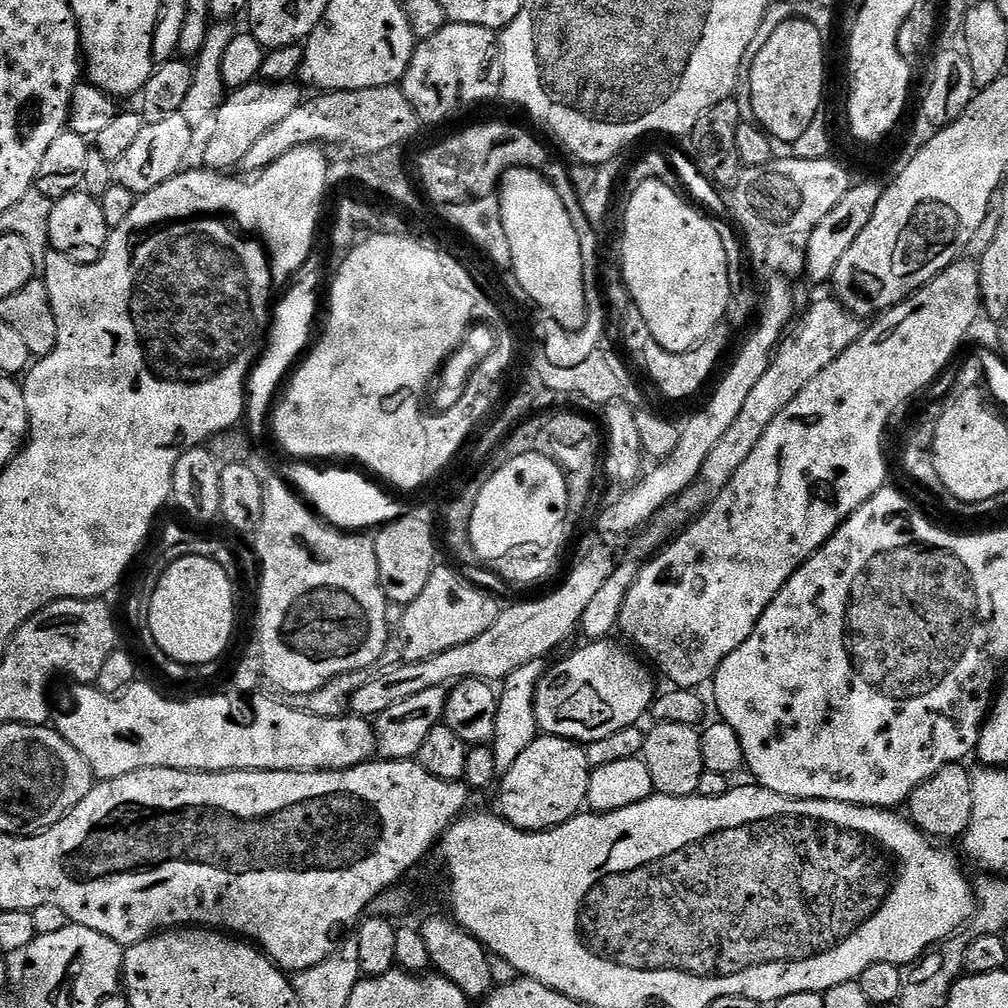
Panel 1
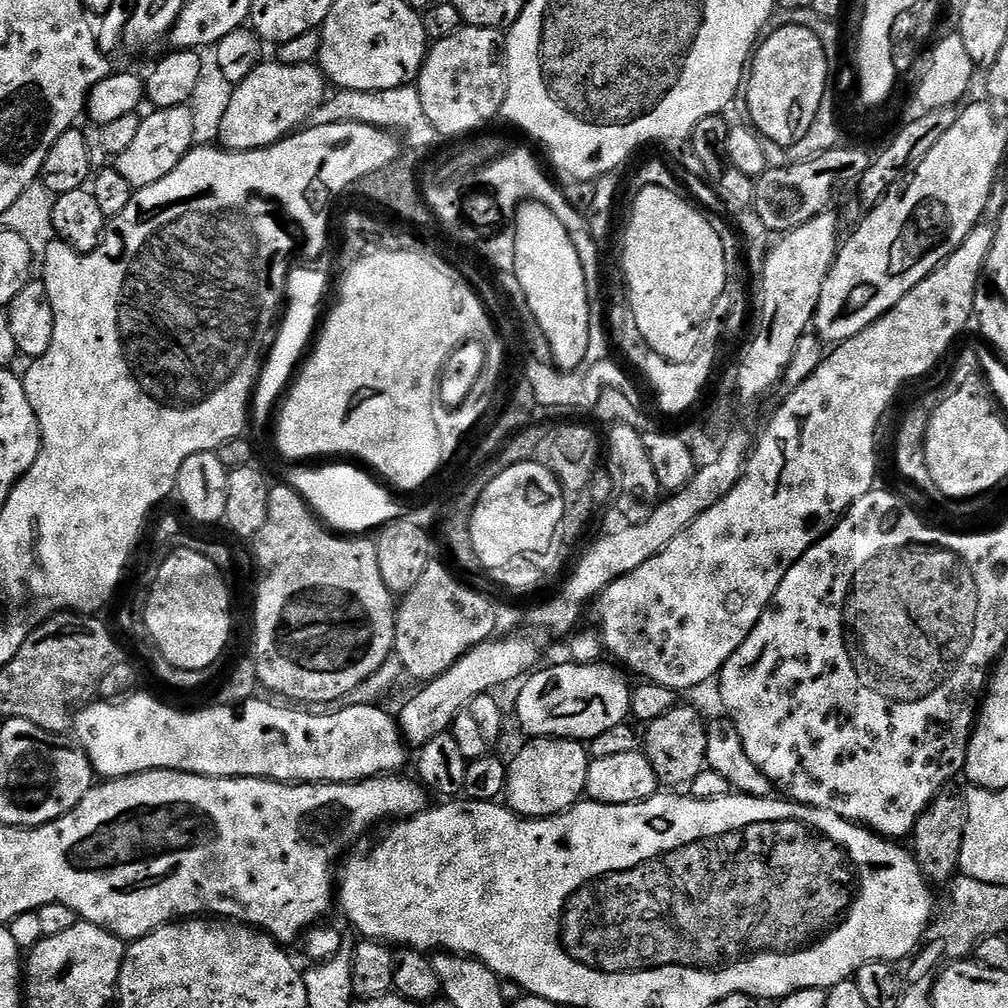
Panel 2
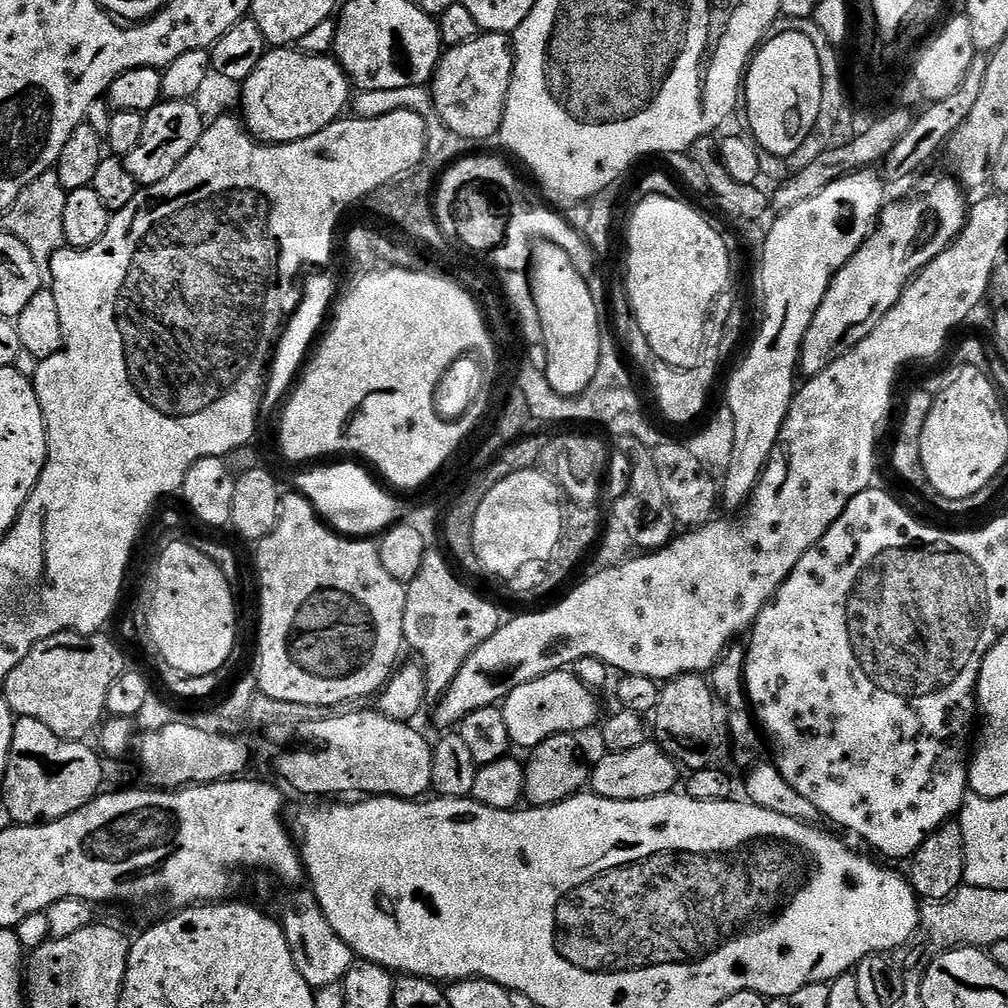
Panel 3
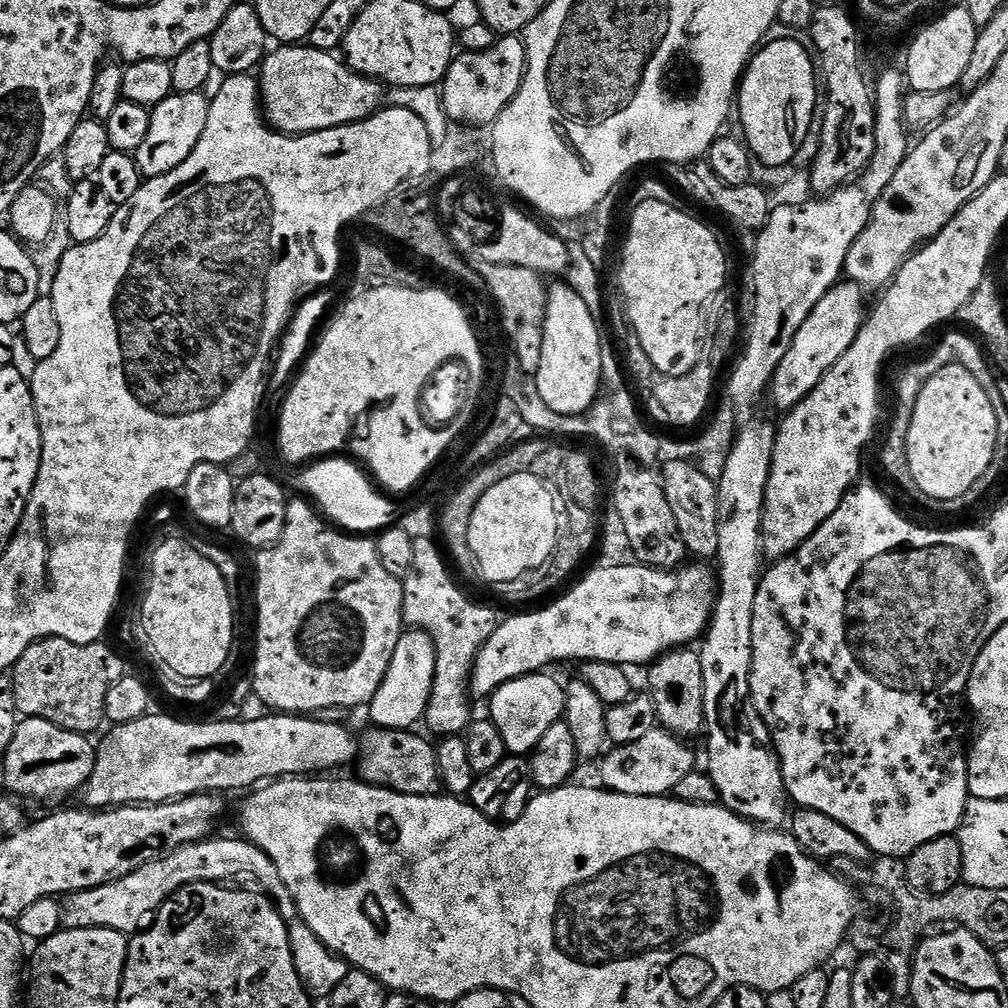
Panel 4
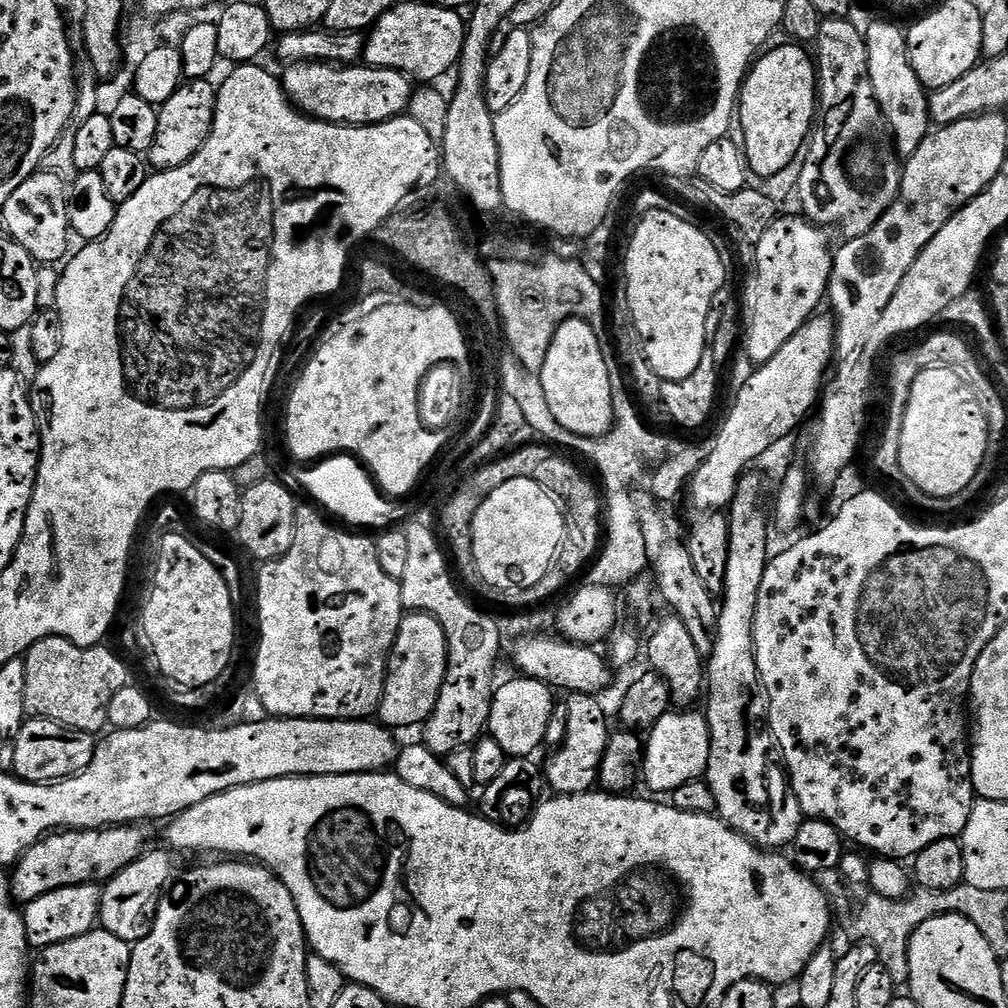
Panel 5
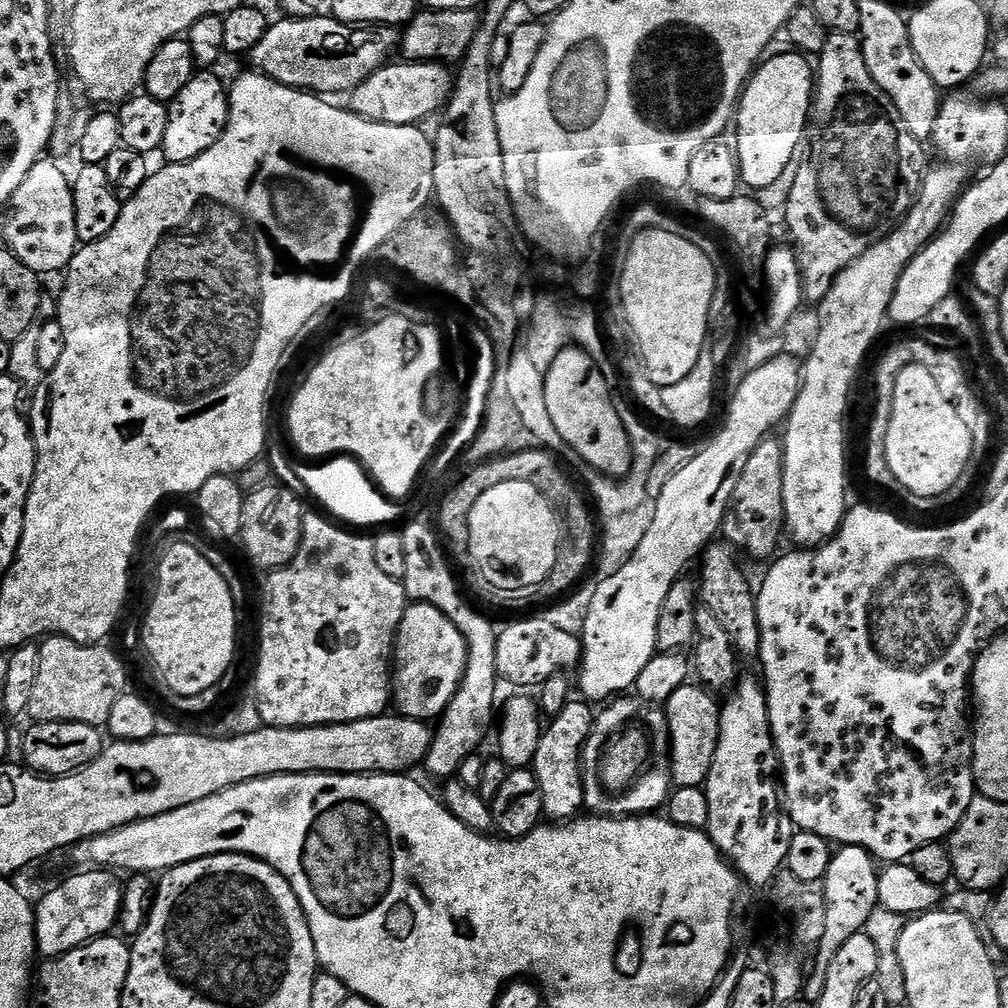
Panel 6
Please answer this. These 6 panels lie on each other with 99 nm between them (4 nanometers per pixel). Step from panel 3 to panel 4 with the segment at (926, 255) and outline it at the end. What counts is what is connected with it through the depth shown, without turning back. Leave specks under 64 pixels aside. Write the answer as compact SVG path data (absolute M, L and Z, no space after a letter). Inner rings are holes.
M837 282L824 295L822 302L814 306L810 318L802 322L802 330L794 334L794 342L786 358L782 358L772 379L770 400L773 400L778 407L784 408L783 410L791 410L794 406L798 406L798 402L802 402L806 394L810 394L814 386L822 382L822 378L836 365L838 358L842 358L842 354L846 354L846 350L854 346L854 338L858 338L860 327L866 319L864 296L866 296L865 289L859 284Z

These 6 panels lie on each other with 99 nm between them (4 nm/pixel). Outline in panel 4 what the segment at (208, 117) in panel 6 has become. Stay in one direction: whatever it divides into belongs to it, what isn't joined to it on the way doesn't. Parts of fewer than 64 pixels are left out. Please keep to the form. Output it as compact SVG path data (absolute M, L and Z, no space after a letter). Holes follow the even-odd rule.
M178 92L151 109L150 130L134 154L141 177L170 174L170 170L182 166L182 162L194 154L194 146L198 146L206 130L209 103L209 97L204 92Z

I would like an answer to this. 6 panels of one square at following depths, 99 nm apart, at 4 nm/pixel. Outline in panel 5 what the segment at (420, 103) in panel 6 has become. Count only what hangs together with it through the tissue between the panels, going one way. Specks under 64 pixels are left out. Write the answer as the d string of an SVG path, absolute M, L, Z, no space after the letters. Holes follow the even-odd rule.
M323 62L290 64L283 70L282 87L285 96L292 101L293 108L314 120L324 120L327 124L385 124L395 116L405 115L412 102L413 81L398 70L337 66Z

